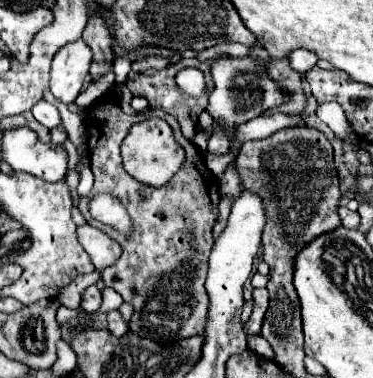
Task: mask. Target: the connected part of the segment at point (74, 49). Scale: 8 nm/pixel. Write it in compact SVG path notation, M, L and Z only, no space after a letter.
M75 40L73 44L61 48L51 66L51 94L63 104L73 104L75 98L81 94L83 82L89 74L89 64L91 52L89 46L83 44L83 40Z

